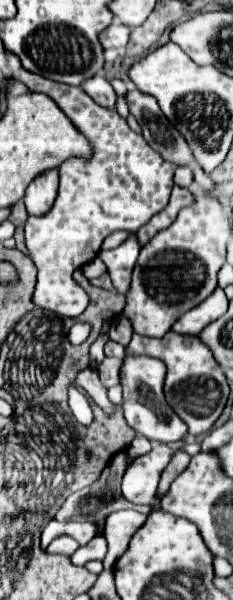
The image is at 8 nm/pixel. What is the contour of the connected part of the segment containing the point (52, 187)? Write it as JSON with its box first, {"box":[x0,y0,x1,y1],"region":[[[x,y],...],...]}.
{"box":[24,169,58,215],"region":[[[48,169],[48,173],[40,173],[32,185],[28,185],[28,193],[24,195],[24,203],[30,215],[44,215],[58,193],[58,169]]]}

